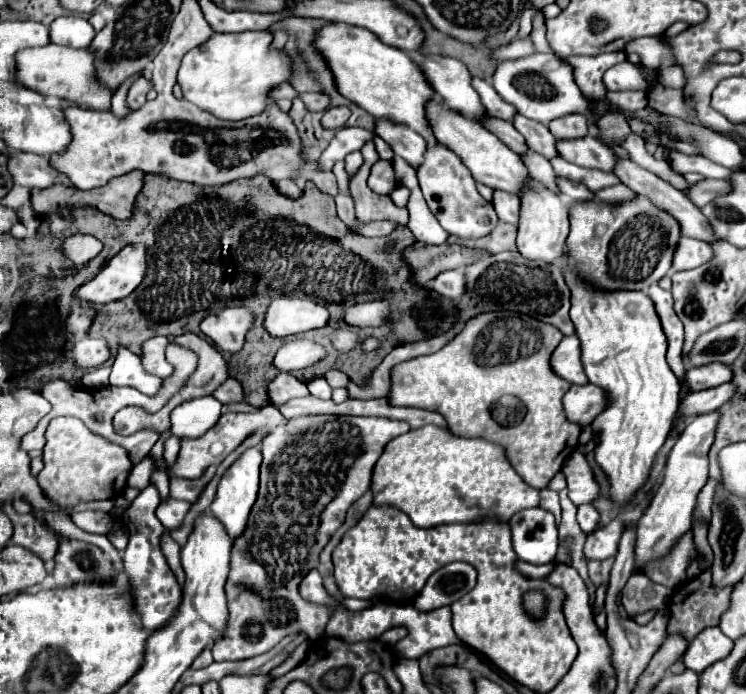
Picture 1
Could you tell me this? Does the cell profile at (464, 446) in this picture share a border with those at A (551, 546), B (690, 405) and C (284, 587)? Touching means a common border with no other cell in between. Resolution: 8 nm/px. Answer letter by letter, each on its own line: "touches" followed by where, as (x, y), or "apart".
A: touches (519, 511)
B: apart
C: touches (381, 454)

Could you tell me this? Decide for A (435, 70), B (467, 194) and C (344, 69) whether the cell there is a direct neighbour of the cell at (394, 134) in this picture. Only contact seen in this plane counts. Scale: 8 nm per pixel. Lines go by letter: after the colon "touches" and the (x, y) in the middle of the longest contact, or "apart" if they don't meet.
A: apart
B: touches (423, 157)
C: touches (404, 126)

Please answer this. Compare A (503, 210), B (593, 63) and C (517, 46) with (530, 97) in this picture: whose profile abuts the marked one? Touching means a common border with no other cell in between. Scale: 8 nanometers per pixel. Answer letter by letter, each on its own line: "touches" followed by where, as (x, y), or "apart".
A: apart
B: touches (578, 85)
C: touches (517, 57)

